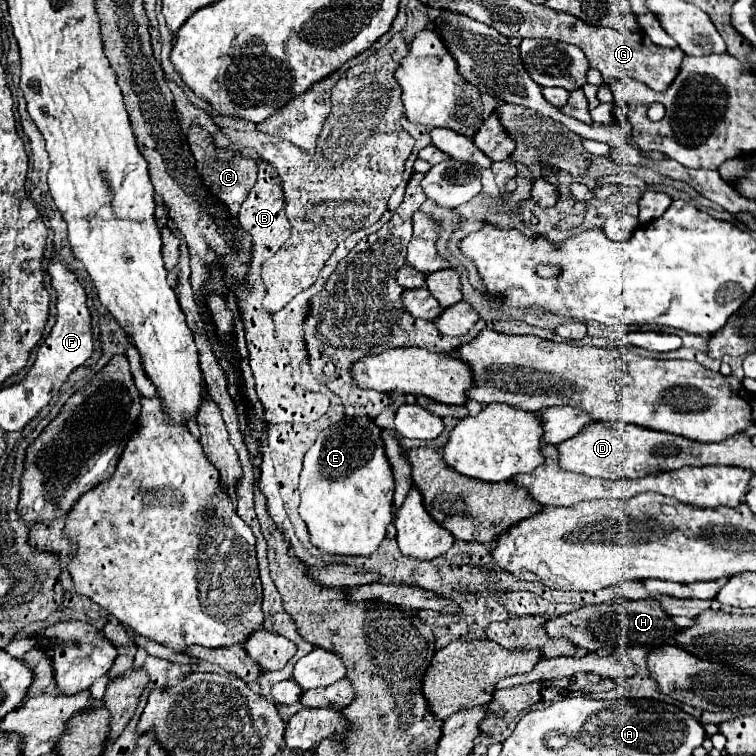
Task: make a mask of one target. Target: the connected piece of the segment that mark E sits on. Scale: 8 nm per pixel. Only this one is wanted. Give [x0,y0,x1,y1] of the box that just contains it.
[299,417,393,557]

